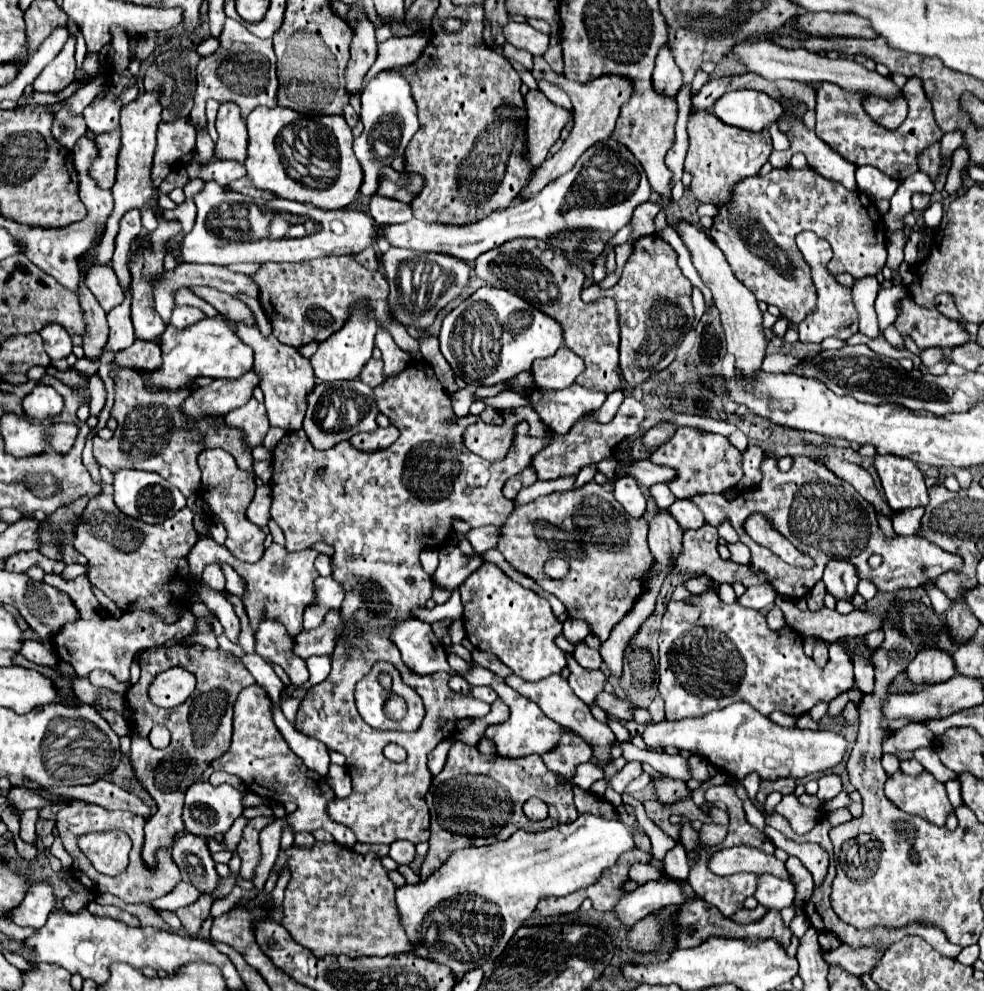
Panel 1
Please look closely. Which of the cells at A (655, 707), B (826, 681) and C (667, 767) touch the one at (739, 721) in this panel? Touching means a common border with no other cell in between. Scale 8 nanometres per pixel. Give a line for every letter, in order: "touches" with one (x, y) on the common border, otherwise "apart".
A: touches (657, 722)
B: touches (720, 709)
C: touches (653, 750)

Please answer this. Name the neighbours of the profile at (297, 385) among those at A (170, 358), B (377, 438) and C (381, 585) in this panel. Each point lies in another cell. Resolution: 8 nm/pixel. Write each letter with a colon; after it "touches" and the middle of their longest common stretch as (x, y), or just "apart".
A: touches (248, 348)
B: apart
C: touches (295, 430)

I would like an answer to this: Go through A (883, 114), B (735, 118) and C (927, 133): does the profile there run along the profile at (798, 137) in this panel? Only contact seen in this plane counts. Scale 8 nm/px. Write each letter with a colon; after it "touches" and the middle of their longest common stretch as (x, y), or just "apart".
A: apart
B: touches (781, 114)
C: touches (834, 149)

